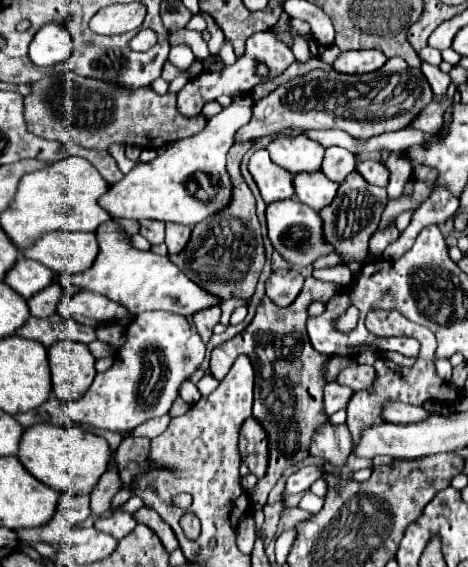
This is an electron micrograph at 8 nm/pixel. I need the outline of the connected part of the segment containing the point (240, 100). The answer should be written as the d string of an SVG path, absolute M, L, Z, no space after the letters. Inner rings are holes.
M237 92L231 96L231 104L223 108L217 116L207 122L207 128L177 144L169 144L167 150L153 162L139 162L121 182L113 184L101 198L99 206L109 212L111 218L131 218L131 220L161 220L177 222L185 226L195 226L203 222L209 214L215 214L229 204L229 174L225 170L225 156L235 142L235 132L251 120L253 96L247 92ZM195 182L197 190L191 192L189 184Z

